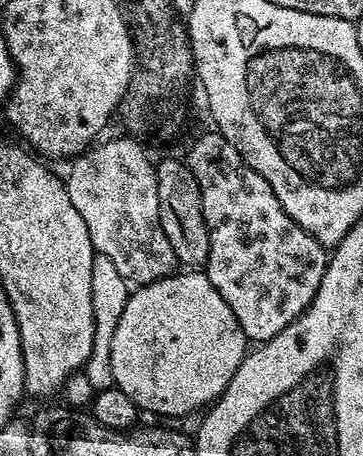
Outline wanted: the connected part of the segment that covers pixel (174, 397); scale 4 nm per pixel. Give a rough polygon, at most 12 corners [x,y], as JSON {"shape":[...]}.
{"shape":[[205,272],[131,292],[114,385],[182,417],[232,383],[247,352]]}

